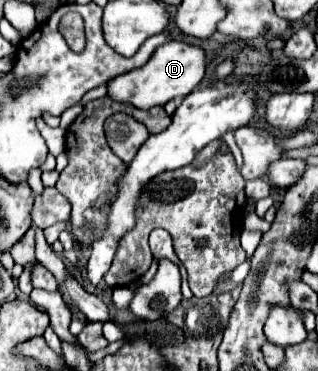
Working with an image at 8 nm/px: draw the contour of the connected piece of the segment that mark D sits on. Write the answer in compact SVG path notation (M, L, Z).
M171 40L163 46L159 46L153 56L147 60L145 66L135 68L131 72L125 72L113 80L109 80L109 96L117 102L129 102L135 108L151 108L151 106L163 106L175 96L187 96L193 92L193 88L201 82L207 68L207 56L205 50L199 46L191 46L185 42Z

